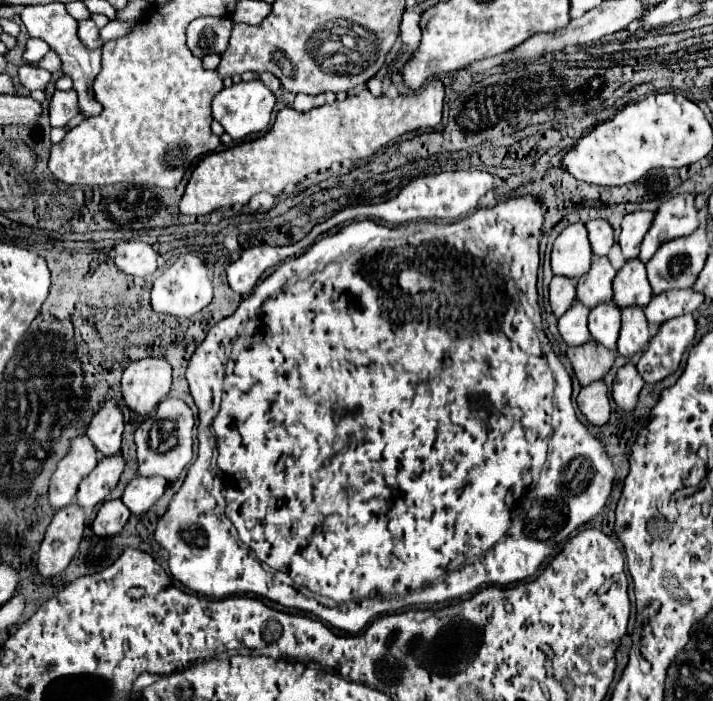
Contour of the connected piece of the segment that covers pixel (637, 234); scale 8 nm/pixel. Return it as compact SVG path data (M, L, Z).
M630 212L622 220L622 232L620 232L620 248L624 252L624 258L630 260L640 254L640 244L650 230L654 220L654 212Z

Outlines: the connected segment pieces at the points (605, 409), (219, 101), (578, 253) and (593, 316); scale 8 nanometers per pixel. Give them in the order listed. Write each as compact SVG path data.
M596 380L584 386L576 398L580 412L594 426L604 426L610 418L610 398L604 380Z
M250 80L250 82L240 82L230 88L224 88L218 92L212 100L212 118L222 124L226 134L234 140L242 140L248 134L258 134L270 128L270 114L276 104L274 94L264 86L260 80Z
M582 222L566 226L552 248L552 272L558 276L578 278L590 270L590 242Z
M604 302L594 306L588 318L588 328L592 340L614 350L620 332L620 308L614 302Z

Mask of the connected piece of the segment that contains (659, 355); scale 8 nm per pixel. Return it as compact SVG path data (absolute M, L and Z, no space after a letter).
M684 314L664 322L636 364L644 382L654 384L676 372L686 346L694 340L694 334L696 320L692 314Z

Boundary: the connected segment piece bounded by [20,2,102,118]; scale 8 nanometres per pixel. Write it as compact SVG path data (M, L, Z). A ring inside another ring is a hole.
M54 2L54 4L48 4L48 6L26 6L20 14L26 30L30 36L34 38L40 38L44 40L50 50L54 50L60 60L62 60L62 74L70 76L72 78L72 90L78 94L78 106L80 106L80 116L82 118L92 118L92 116L98 116L102 112L102 106L100 102L96 102L90 92L88 92L88 84L86 84L86 56L100 56L100 50L88 50L78 34L76 34L76 28L78 28L78 22L66 12L64 4L60 2Z

